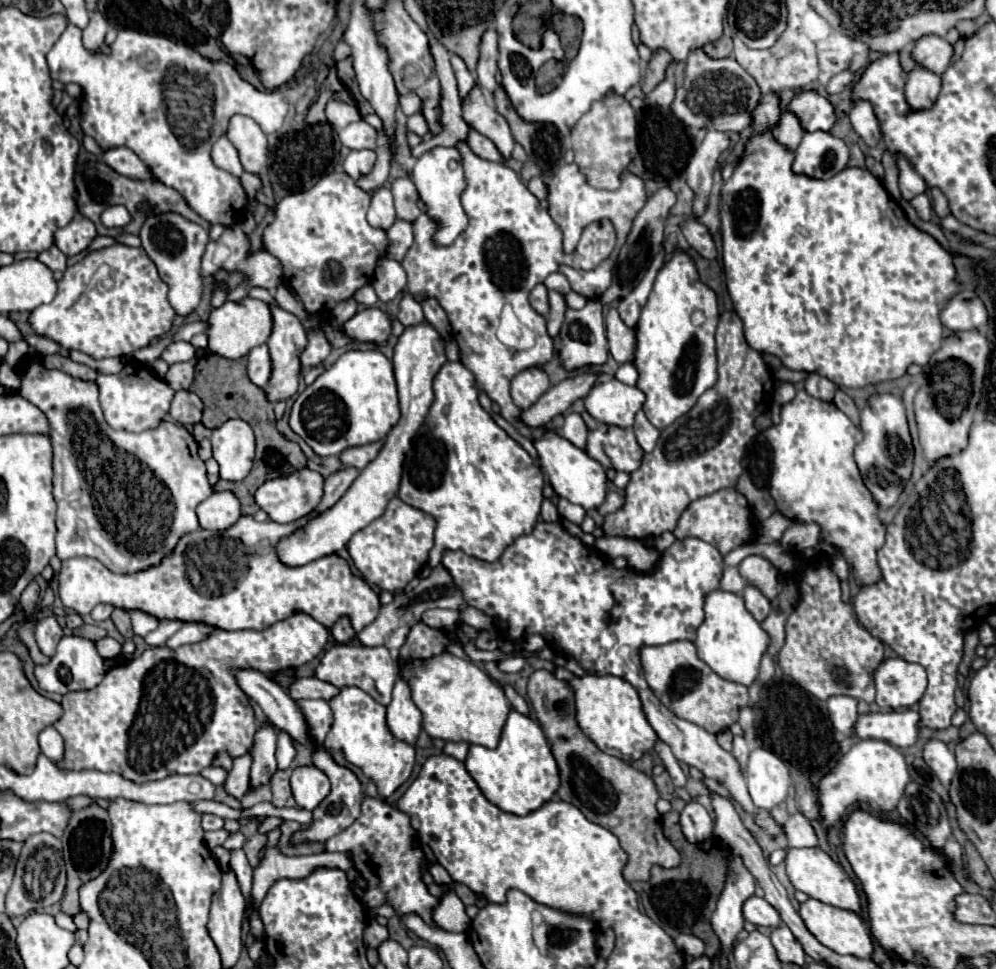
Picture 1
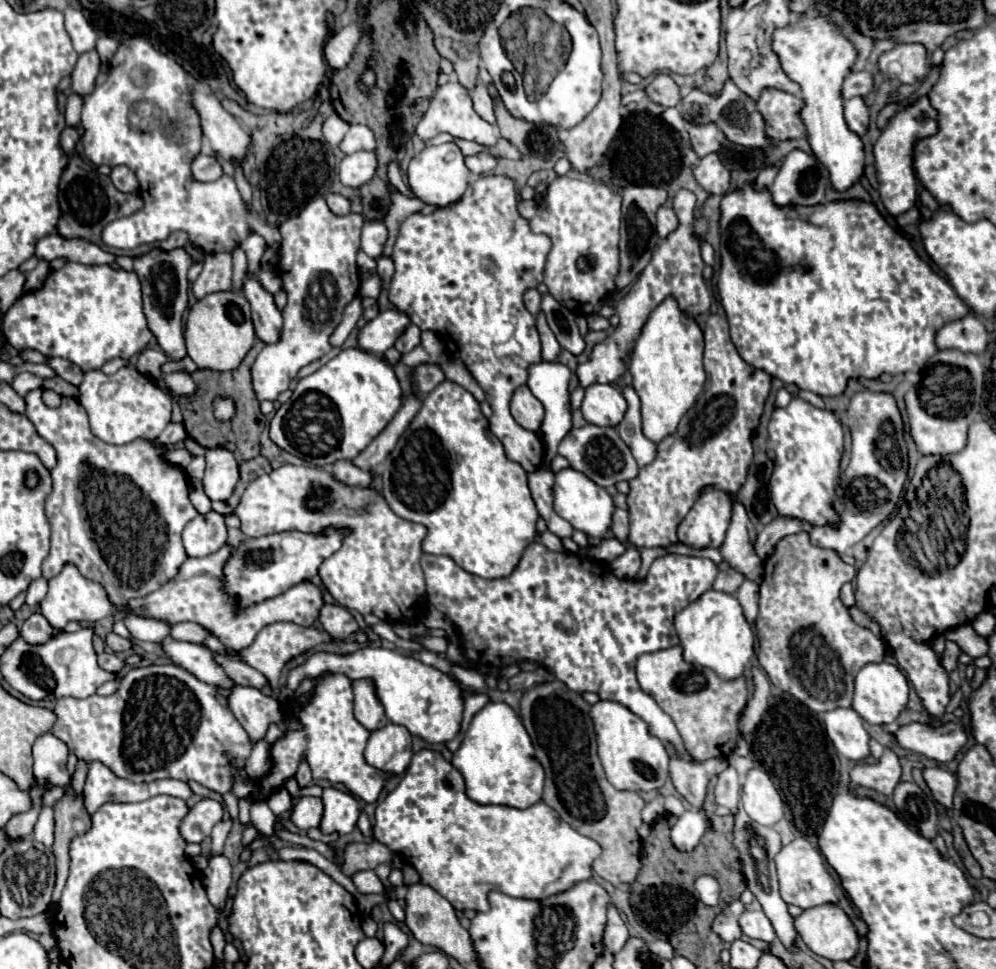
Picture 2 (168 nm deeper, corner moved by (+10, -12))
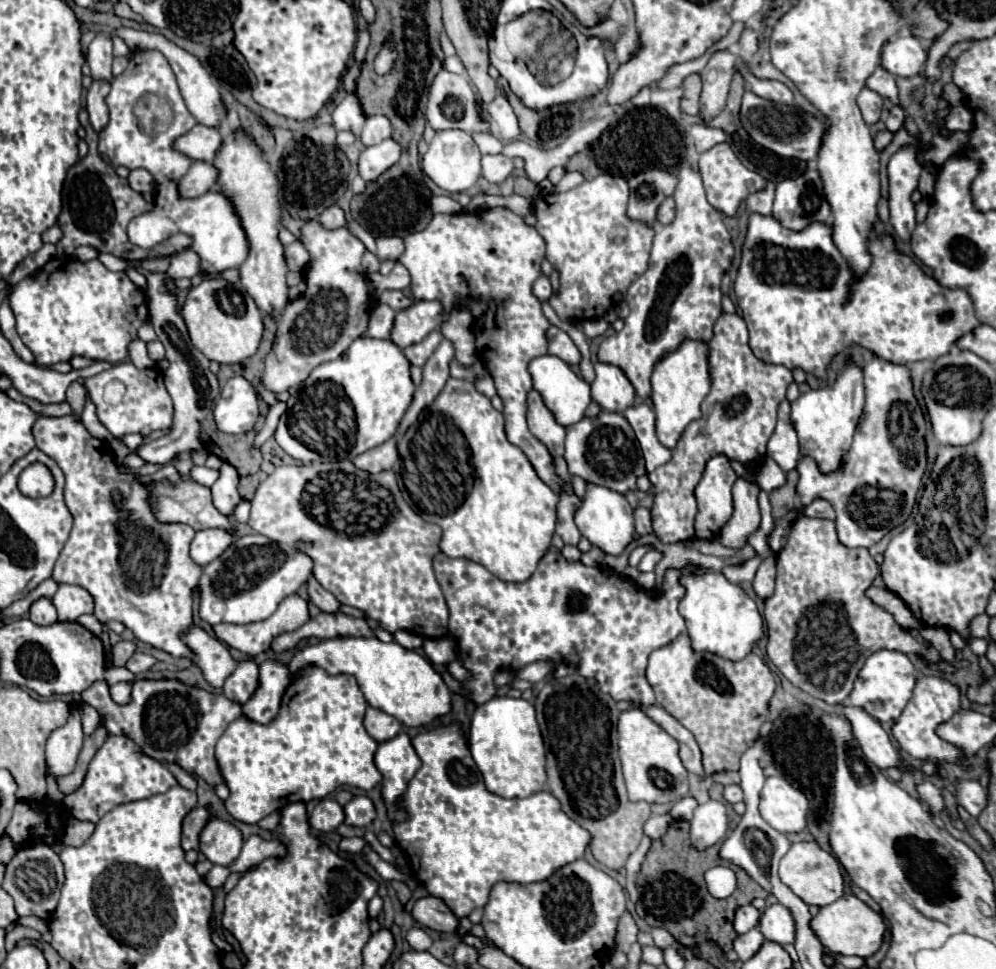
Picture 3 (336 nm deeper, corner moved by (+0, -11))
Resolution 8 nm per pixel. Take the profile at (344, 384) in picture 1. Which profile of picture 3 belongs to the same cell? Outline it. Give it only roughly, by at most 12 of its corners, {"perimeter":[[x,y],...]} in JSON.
{"perimeter":[[359,337],[289,397],[275,439],[311,463],[393,437],[415,385]]}

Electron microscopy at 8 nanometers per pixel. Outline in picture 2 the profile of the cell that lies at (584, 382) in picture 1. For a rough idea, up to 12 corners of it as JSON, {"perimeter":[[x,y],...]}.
{"perimeter":[[673,196],[679,226],[619,300],[619,326],[579,364],[579,384],[615,384],[653,308],[709,310],[697,198]]}

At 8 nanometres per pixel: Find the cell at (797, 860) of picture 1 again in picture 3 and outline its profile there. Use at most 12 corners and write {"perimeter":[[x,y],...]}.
{"perimeter":[[817,841],[793,843],[781,881],[807,905],[845,891],[837,859]]}

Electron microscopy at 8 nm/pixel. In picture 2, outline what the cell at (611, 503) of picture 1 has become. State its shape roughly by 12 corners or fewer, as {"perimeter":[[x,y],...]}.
{"perimeter":[[627,510],[613,512],[611,532],[617,540],[625,542],[629,536]]}

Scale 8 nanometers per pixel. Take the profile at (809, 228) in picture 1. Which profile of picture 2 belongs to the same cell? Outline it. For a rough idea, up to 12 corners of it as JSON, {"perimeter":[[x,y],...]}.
{"perimeter":[[723,196],[739,356],[819,396],[969,314],[873,204]]}

